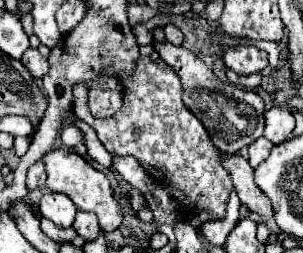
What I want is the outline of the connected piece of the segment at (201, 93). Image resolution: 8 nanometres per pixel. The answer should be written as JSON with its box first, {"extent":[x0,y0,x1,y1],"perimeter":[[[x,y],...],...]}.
{"extent":[155,41,265,155],"perimeter":[[[161,41],[155,43],[155,51],[159,53],[161,61],[165,61],[169,67],[173,67],[173,71],[177,71],[183,85],[183,105],[189,107],[189,111],[193,111],[193,115],[203,123],[213,145],[223,155],[235,155],[241,147],[247,147],[263,135],[265,103],[255,91],[223,83],[195,53],[185,47]]]}

